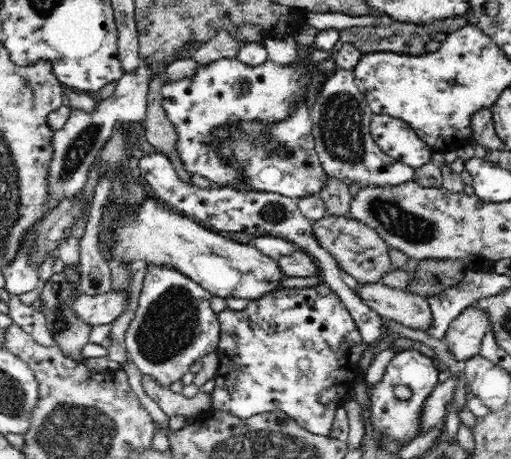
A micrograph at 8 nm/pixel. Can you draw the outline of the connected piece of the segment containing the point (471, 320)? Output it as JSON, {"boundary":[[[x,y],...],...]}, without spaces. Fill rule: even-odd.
{"boundary":[[[474,306],[465,310],[450,323],[444,335],[450,352],[460,364],[480,354],[484,335],[489,331],[490,320],[486,312]]]}

